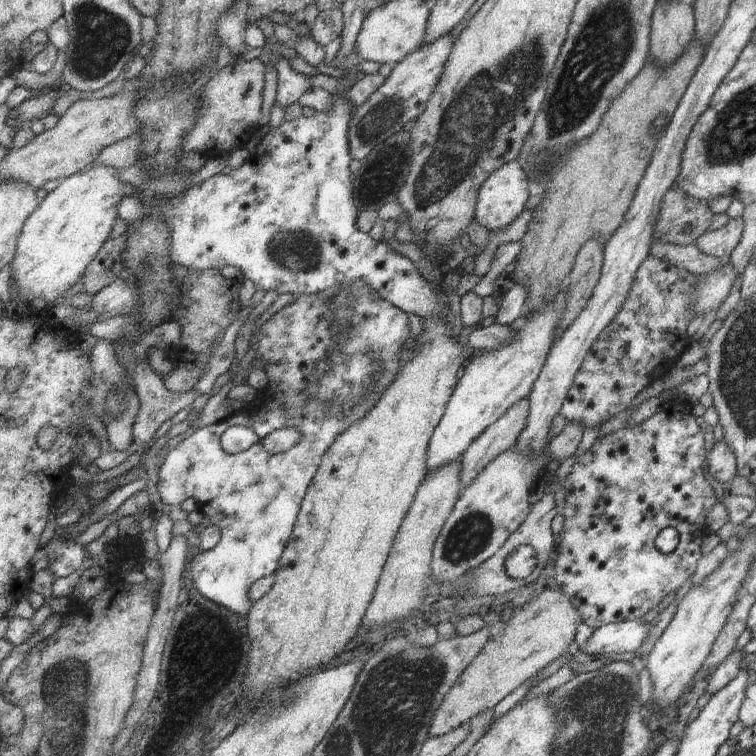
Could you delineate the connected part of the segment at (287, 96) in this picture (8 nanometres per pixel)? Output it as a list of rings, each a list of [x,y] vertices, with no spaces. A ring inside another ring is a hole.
[[[284,55],[275,65],[279,72],[278,101],[286,108],[294,103],[300,103],[302,97],[314,86],[311,76],[298,72]]]

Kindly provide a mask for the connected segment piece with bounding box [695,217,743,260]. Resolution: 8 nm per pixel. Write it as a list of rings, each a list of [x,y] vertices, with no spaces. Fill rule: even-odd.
[[[743,217],[729,219],[722,228],[706,231],[696,239],[695,245],[704,253],[723,260],[730,258],[731,252],[740,242],[743,231]]]

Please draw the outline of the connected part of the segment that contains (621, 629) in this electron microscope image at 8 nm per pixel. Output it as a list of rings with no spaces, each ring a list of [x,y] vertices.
[[[640,619],[610,623],[592,631],[592,636],[579,650],[590,656],[614,654],[630,654],[636,652],[647,639],[649,624],[642,624]]]

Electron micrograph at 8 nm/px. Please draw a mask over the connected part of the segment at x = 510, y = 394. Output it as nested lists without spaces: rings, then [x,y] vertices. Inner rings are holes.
[[[562,291],[554,303],[550,303],[536,315],[521,318],[520,322],[515,324],[519,333],[512,344],[491,353],[484,352],[482,357],[472,360],[465,369],[465,375],[448,405],[447,414],[431,440],[432,449],[428,457],[430,475],[460,460],[483,432],[534,392],[536,381],[543,374],[543,368],[547,366],[556,342],[555,330],[558,330],[567,312],[565,298]]]

